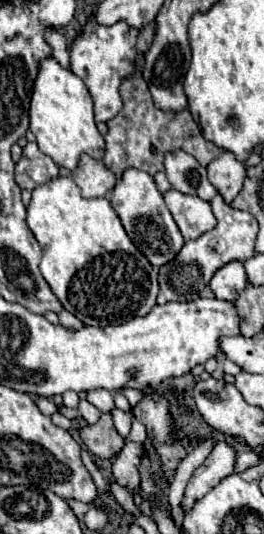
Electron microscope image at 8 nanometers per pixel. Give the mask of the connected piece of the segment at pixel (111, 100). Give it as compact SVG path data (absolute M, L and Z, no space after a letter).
M88 21L80 37L70 47L70 69L76 77L84 79L84 85L92 95L96 123L110 121L122 109L118 87L122 79L132 73L132 63L136 59L136 47L134 47L136 39L138 39L138 29L126 25L124 21L118 21L110 27Z

